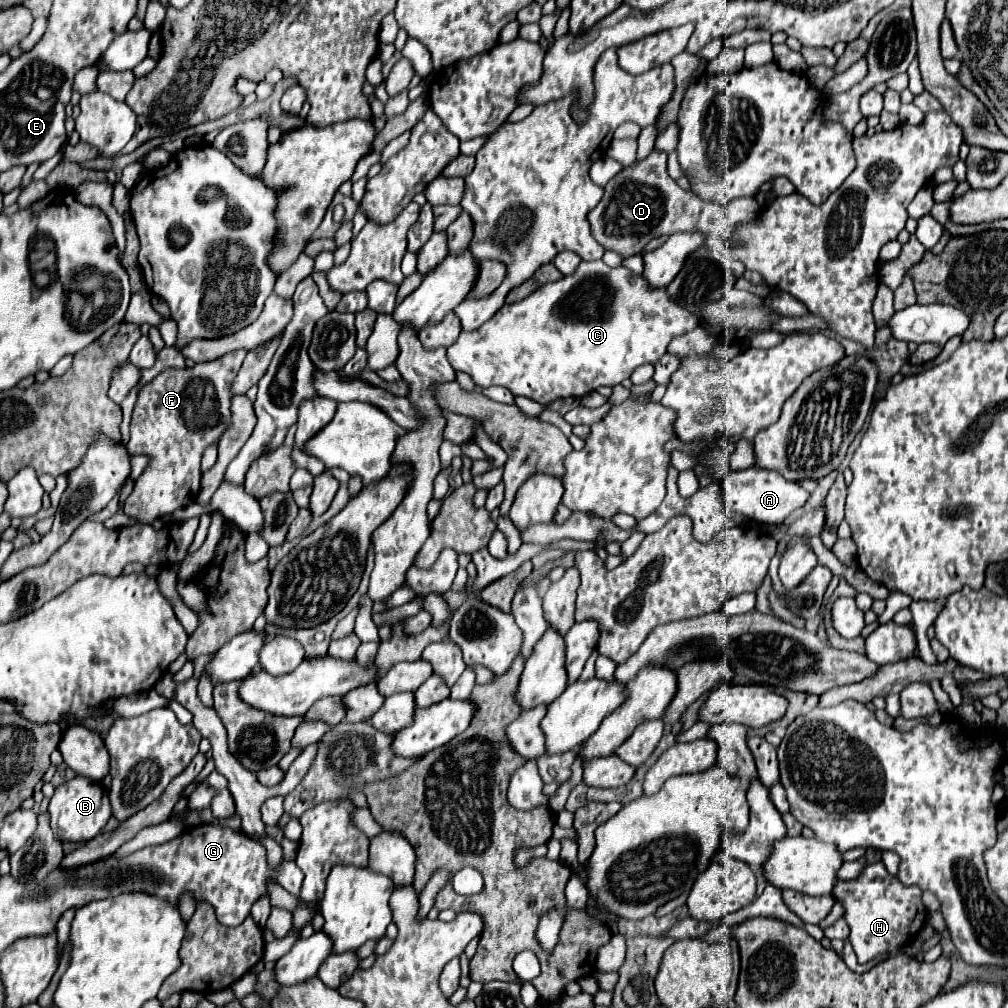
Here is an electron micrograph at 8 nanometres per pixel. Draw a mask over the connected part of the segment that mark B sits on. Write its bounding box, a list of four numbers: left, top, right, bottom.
[48,776,112,842]

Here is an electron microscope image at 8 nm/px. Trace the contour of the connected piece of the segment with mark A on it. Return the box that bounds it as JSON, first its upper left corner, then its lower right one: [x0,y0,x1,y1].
[720,466,810,524]

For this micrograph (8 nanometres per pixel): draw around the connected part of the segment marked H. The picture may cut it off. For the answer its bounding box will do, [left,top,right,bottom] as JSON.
[834,862,926,964]

